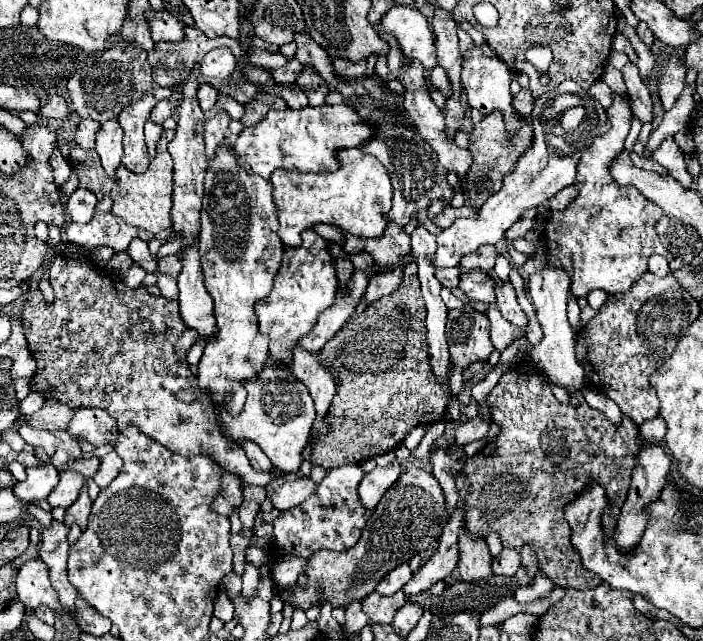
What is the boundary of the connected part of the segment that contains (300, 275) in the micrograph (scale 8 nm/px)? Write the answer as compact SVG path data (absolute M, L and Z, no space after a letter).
M306 230L302 234L302 246L284 250L282 266L274 278L274 288L268 300L256 304L260 332L270 336L270 356L284 364L292 362L292 348L298 344L300 336L306 336L312 330L320 312L332 306L332 300L336 300L336 290L338 282L332 258L326 250L326 240L314 230Z

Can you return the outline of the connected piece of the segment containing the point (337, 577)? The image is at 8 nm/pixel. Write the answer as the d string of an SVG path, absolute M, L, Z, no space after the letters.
M412 466L402 472L400 478L386 490L372 516L368 518L362 536L356 546L344 552L320 550L310 558L310 566L306 570L308 586L300 588L296 584L294 594L280 590L280 598L284 602L292 602L294 608L310 608L312 604L320 604L316 596L316 588L324 588L324 598L336 606L348 606L350 600L362 600L370 592L374 592L380 578L384 578L390 570L408 562L414 554L422 554L434 546L434 542L442 536L444 524L450 520L450 514L444 510L444 490L440 490L438 480L422 470Z

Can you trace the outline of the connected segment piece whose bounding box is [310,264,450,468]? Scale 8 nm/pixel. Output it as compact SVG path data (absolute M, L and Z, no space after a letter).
M410 264L410 266L406 266L404 280L402 280L402 284L398 286L396 292L392 292L390 296L384 296L384 298L372 302L360 316L350 320L340 332L336 332L336 336L330 342L326 342L326 346L320 350L320 362L324 364L324 368L334 366L336 370L340 370L340 388L338 388L340 392L332 400L330 410L326 414L326 422L330 424L328 432L318 434L316 436L316 446L310 446L310 462L312 464L320 464L324 468L336 468L340 464L364 462L368 458L392 452L408 436L408 432L412 428L416 428L416 426L430 426L430 424L440 422L444 418L444 412L446 412L446 406L450 402L450 396L448 396L448 390L444 388L444 384L440 384L436 380L436 376L432 376L432 366L430 366L430 360L428 360L428 340L426 340L426 324L424 324L424 320L426 320L426 308L424 308L424 300L422 300L422 294L420 294L420 282L418 282L418 276L416 276L416 264Z

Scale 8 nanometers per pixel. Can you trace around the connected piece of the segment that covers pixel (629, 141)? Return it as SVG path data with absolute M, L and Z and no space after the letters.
M634 116L634 120L632 120L632 128L630 128L630 132L628 132L628 138L626 138L626 148L628 148L628 152L632 152L632 150L634 150L634 144L638 142L640 128L642 128L642 124L640 124L640 122L638 122L638 118Z

